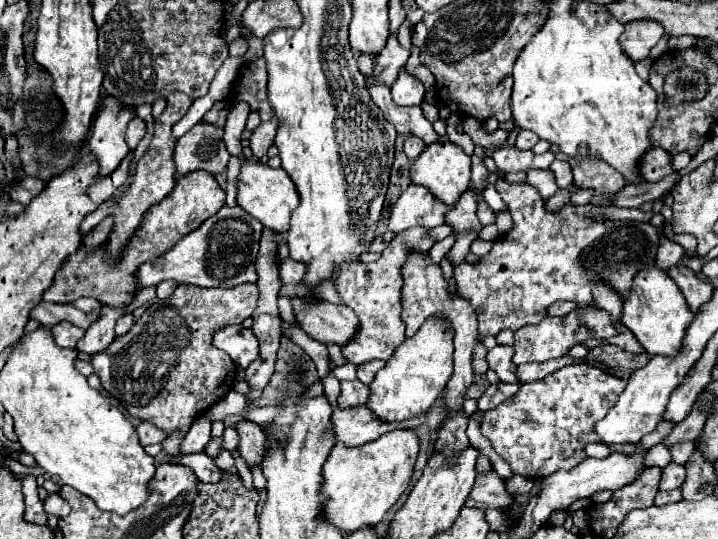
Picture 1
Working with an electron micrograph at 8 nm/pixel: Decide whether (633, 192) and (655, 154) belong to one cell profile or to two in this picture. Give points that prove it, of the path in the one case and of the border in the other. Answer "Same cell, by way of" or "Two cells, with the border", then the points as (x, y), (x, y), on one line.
Two cells, with the border (642, 181), (646, 180), (649, 182), (660, 182), (660, 179), (667, 178), (668, 175), (671, 175), (673, 173), (673, 170)

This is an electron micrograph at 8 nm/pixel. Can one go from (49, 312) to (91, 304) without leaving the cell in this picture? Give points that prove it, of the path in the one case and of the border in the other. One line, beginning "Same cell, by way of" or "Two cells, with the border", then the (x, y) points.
Two cells, with the border (72, 304), (74, 307), (76, 307), (76, 309), (81, 309), (85, 312), (101, 309)

